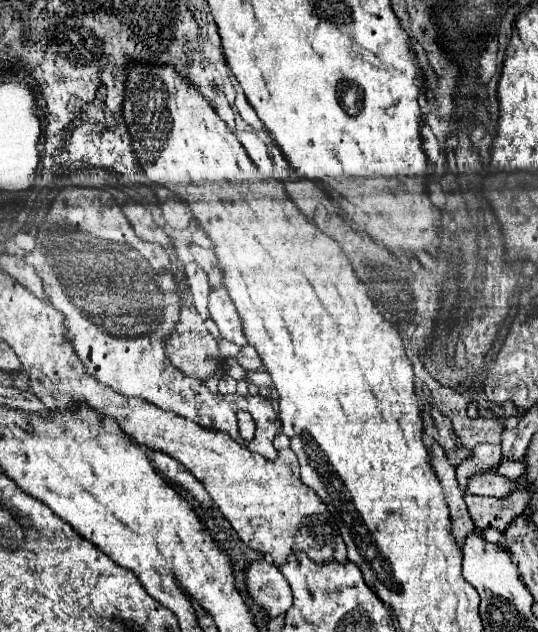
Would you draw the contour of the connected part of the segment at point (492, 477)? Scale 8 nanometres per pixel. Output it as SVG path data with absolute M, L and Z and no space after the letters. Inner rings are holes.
M474 474L468 478L466 484L466 492L474 492L474 494L482 494L482 496L494 496L494 498L502 498L506 496L512 488L516 486L516 482L498 476L498 474Z

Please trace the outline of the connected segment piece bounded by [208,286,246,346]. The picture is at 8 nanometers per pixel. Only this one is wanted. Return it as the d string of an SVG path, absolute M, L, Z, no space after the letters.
M224 286L218 288L210 288L210 296L208 296L208 310L210 310L210 318L218 324L222 338L244 346L244 332L242 332L242 322L238 318L238 312L226 292Z

